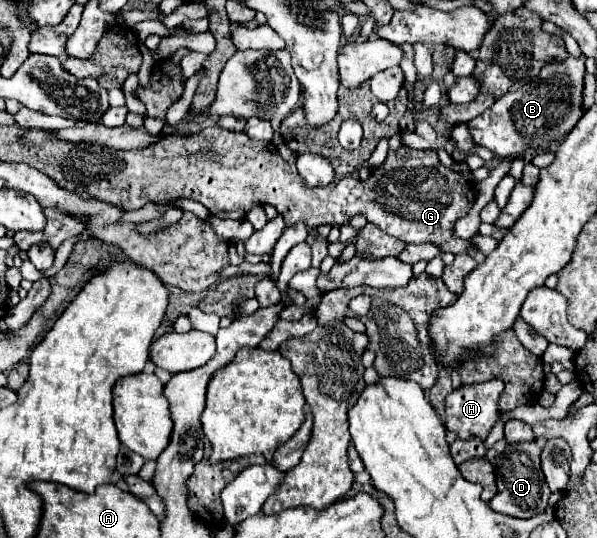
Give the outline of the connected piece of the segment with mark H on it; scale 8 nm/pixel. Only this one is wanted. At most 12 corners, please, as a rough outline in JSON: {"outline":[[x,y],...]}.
{"outline":[[502,380],[456,388],[446,430],[484,440],[498,420]]}

